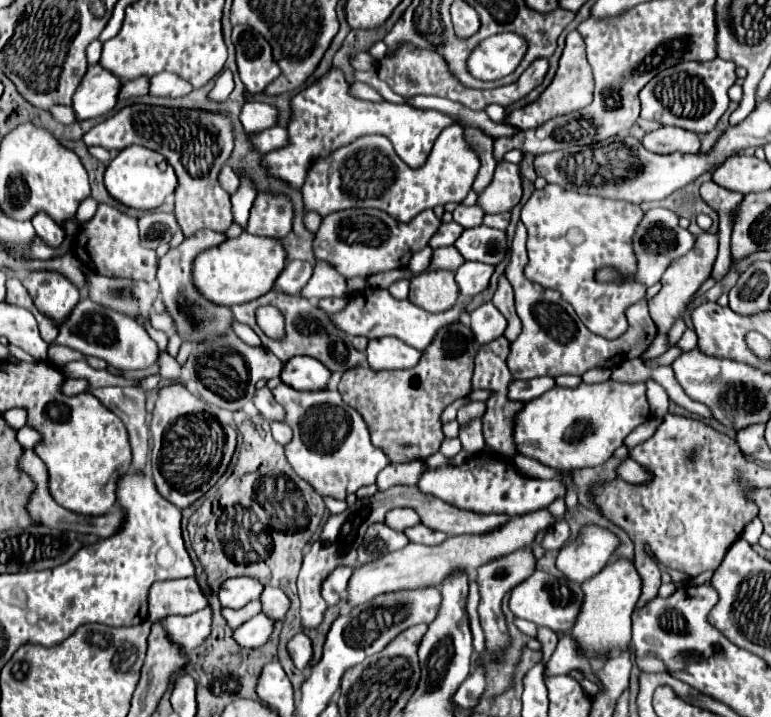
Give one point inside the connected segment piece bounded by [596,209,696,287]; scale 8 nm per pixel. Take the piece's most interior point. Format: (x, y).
(659, 240)

